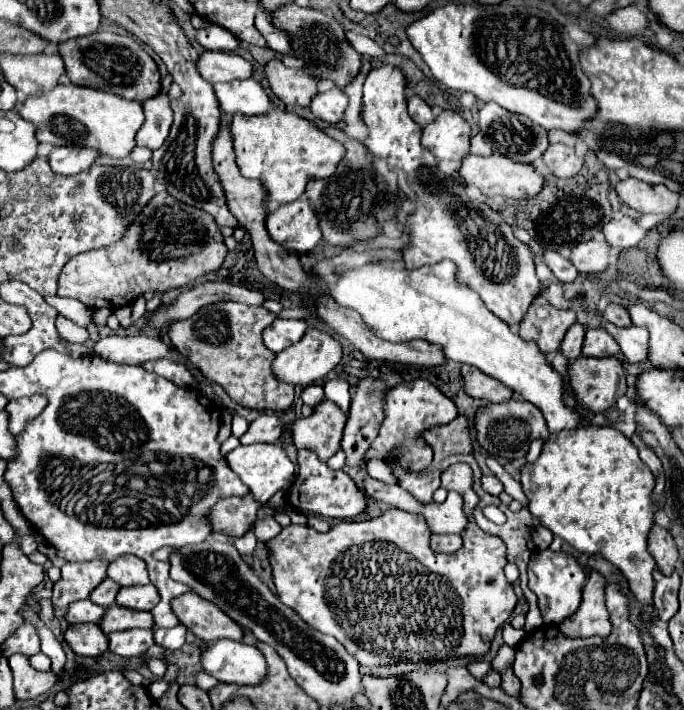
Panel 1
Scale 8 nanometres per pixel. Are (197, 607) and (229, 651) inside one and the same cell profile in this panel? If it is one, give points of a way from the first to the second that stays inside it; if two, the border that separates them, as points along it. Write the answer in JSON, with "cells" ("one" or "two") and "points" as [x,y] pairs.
{"cells":"two","points":[[204,645],[210,645],[211,643],[216,642],[216,640],[221,639],[232,639],[235,641],[242,641]]}

